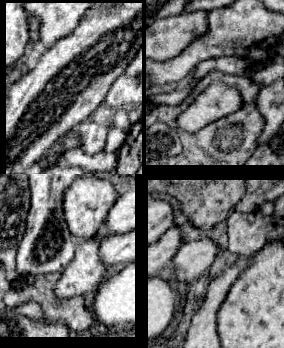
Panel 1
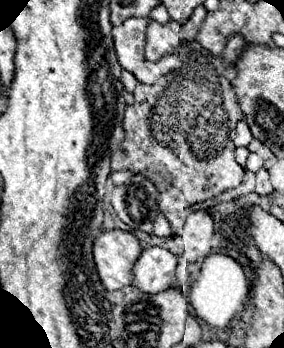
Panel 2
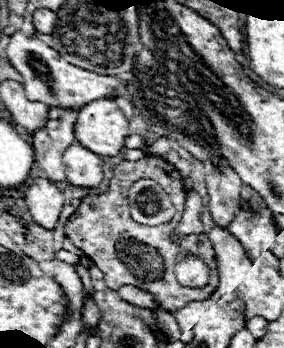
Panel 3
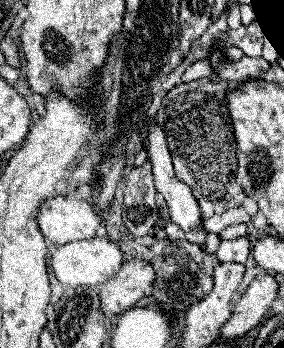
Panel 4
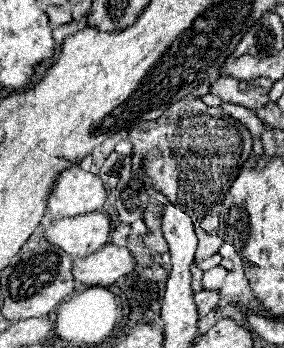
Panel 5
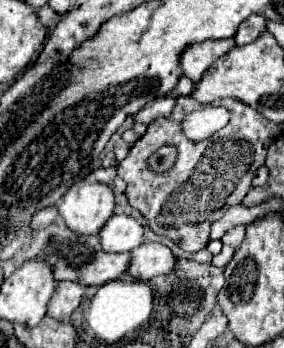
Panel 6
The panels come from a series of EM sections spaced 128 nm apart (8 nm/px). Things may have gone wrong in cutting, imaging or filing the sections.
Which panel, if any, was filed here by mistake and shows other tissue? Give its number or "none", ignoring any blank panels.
none

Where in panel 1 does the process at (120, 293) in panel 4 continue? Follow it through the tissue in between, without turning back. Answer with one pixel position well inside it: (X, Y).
(193, 259)

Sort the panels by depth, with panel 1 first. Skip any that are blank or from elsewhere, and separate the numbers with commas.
1, 3, 6, 2, 5, 4

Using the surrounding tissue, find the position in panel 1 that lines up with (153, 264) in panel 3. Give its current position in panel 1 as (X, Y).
(226, 140)

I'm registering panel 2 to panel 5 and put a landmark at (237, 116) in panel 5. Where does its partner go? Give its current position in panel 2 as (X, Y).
(167, 71)

